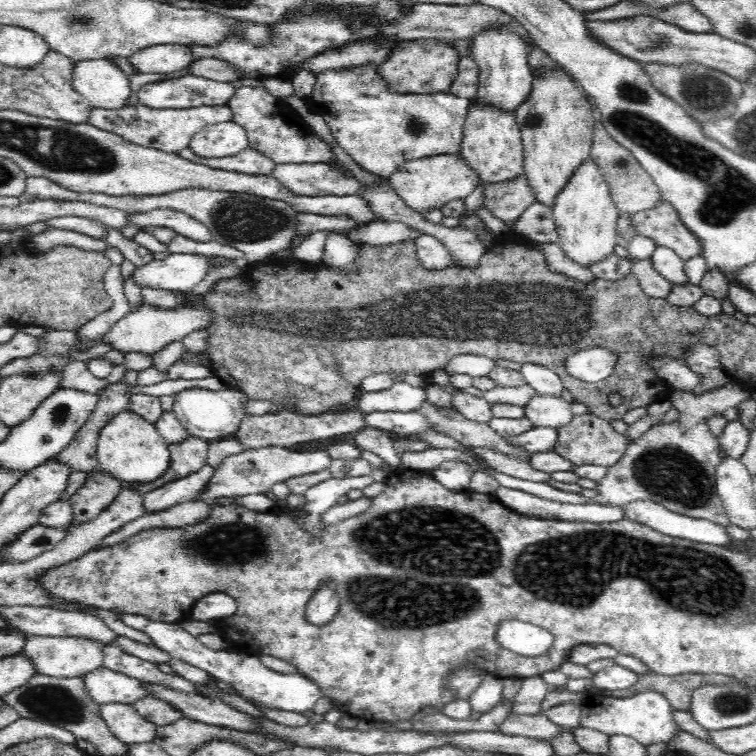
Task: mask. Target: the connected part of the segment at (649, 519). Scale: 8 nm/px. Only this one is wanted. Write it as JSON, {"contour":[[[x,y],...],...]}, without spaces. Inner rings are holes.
{"contour":[[[635,500],[624,504],[622,509],[628,519],[646,524],[665,535],[716,546],[726,546],[732,539],[724,525],[672,512],[653,500]]]}

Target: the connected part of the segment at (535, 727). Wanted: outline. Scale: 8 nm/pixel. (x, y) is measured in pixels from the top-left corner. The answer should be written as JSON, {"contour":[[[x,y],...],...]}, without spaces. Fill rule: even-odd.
{"contour":[[[544,714],[509,716],[500,724],[500,732],[507,735],[522,735],[550,740],[560,732],[570,731],[568,727],[559,727]]]}

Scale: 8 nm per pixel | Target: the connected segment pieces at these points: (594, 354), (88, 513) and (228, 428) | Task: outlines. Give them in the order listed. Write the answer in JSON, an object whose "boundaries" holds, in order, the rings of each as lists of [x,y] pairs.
{"boundaries":[[[[588,348],[570,354],[566,370],[578,380],[595,383],[612,377],[616,361],[617,354],[607,348]]],[[[96,470],[88,472],[86,482],[70,498],[76,520],[87,523],[94,520],[122,490],[120,479]]],[[[194,387],[175,394],[173,411],[185,430],[196,438],[219,441],[234,436],[239,430],[240,422],[245,416],[245,402],[250,399],[238,388],[229,387],[224,390],[208,390]]]]}

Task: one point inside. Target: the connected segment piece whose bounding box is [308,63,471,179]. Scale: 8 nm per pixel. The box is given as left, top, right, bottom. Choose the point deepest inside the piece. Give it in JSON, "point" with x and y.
{"point":[381,129]}

